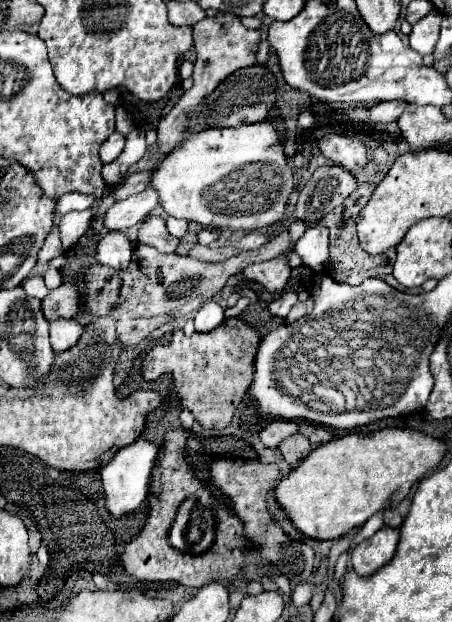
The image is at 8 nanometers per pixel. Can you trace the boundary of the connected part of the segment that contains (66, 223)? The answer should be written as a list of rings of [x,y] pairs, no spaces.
[[[86,208],[82,212],[70,212],[70,214],[60,218],[58,226],[60,226],[60,236],[62,236],[64,250],[72,248],[80,240],[80,236],[88,230],[90,220],[92,220],[92,208]]]

